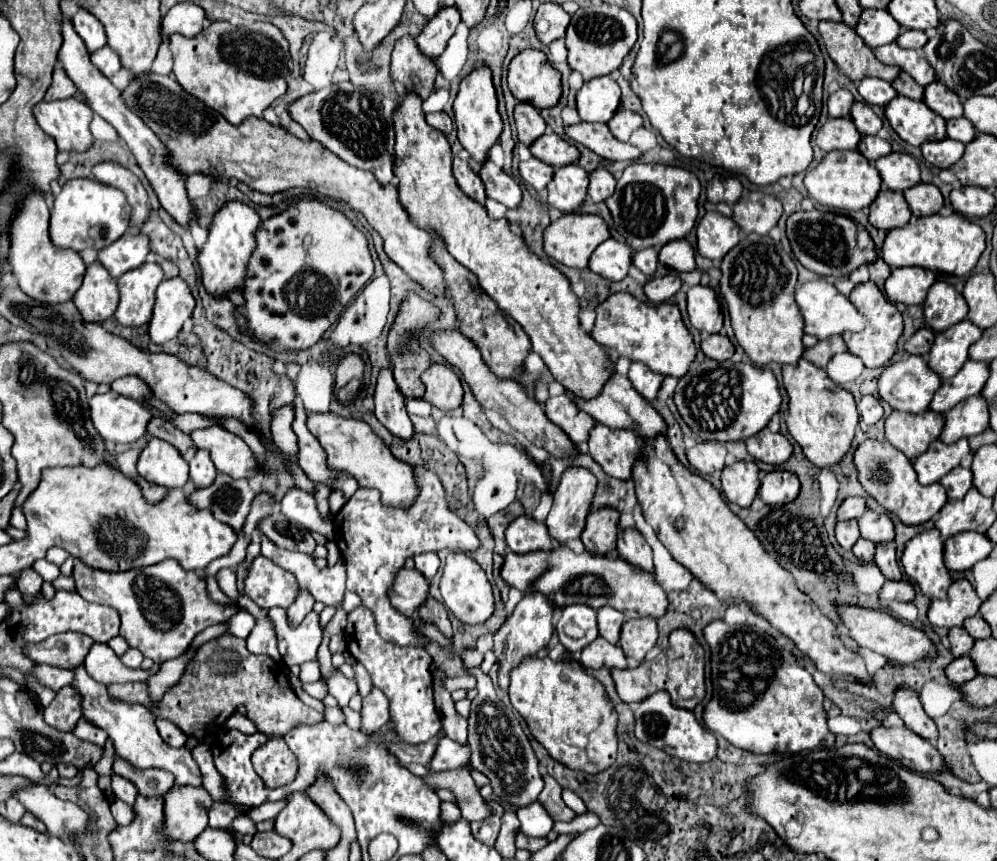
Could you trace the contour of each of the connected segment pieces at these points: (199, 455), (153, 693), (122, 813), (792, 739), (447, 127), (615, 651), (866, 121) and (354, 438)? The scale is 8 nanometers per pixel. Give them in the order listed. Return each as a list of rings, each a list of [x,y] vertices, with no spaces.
[[[196,450],[196,454],[190,460],[190,480],[196,488],[206,488],[216,478],[216,468],[210,460],[208,450]]]
[[[188,648],[188,652],[184,652],[182,656],[166,660],[162,668],[148,678],[148,698],[152,704],[158,704],[164,692],[168,692],[180,680],[180,676],[186,670],[186,664],[194,658],[194,654],[196,654],[196,648]]]
[[[114,800],[112,802],[112,816],[114,816],[116,824],[122,826],[122,824],[128,824],[134,818],[134,810],[128,804],[124,804],[122,800]]]
[[[722,620],[710,622],[704,628],[704,638],[710,646],[710,660],[712,660],[712,700],[704,706],[702,720],[706,728],[716,734],[722,734],[730,744],[736,748],[754,752],[754,754],[796,754],[800,750],[814,750],[814,748],[832,748],[834,734],[826,726],[826,712],[824,712],[824,694],[814,684],[812,676],[796,664],[792,652],[780,648],[774,638],[758,628],[758,626],[730,626]]]
[[[434,112],[434,114],[426,114],[426,122],[432,126],[432,128],[436,128],[436,130],[440,130],[442,134],[450,134],[452,132],[452,128],[454,128],[454,124],[452,124],[452,120],[450,120],[450,116],[446,114],[446,112]]]
[[[598,636],[592,644],[582,650],[580,662],[586,668],[626,668],[626,656],[620,646],[610,644],[602,636]]]
[[[854,102],[850,116],[862,136],[868,136],[868,134],[876,136],[878,130],[882,128],[882,120],[872,112],[872,108],[866,102]]]
[[[326,412],[326,414],[308,414],[308,428],[318,438],[320,446],[326,450],[330,468],[346,470],[358,480],[360,486],[380,490],[382,502],[386,506],[408,508],[412,504],[412,500],[418,494],[412,466],[394,458],[384,440],[376,436],[366,422],[340,418],[332,412]]]

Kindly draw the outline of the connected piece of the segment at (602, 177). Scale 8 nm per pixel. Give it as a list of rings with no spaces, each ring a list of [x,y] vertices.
[[[598,168],[590,174],[588,196],[592,198],[592,202],[604,202],[608,196],[612,196],[614,188],[616,188],[616,180],[606,168]]]

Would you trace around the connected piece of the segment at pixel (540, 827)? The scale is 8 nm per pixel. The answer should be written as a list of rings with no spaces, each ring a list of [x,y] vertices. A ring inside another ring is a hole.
[[[538,802],[520,808],[516,814],[518,814],[518,820],[522,824],[522,832],[532,836],[532,838],[544,838],[552,830],[554,822],[548,816],[548,812],[544,810],[544,806]]]

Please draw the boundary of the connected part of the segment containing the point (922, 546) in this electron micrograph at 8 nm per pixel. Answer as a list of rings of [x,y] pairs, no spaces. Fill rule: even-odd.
[[[936,528],[920,532],[906,544],[902,566],[924,596],[932,600],[946,596],[952,578],[944,566],[944,544]]]

